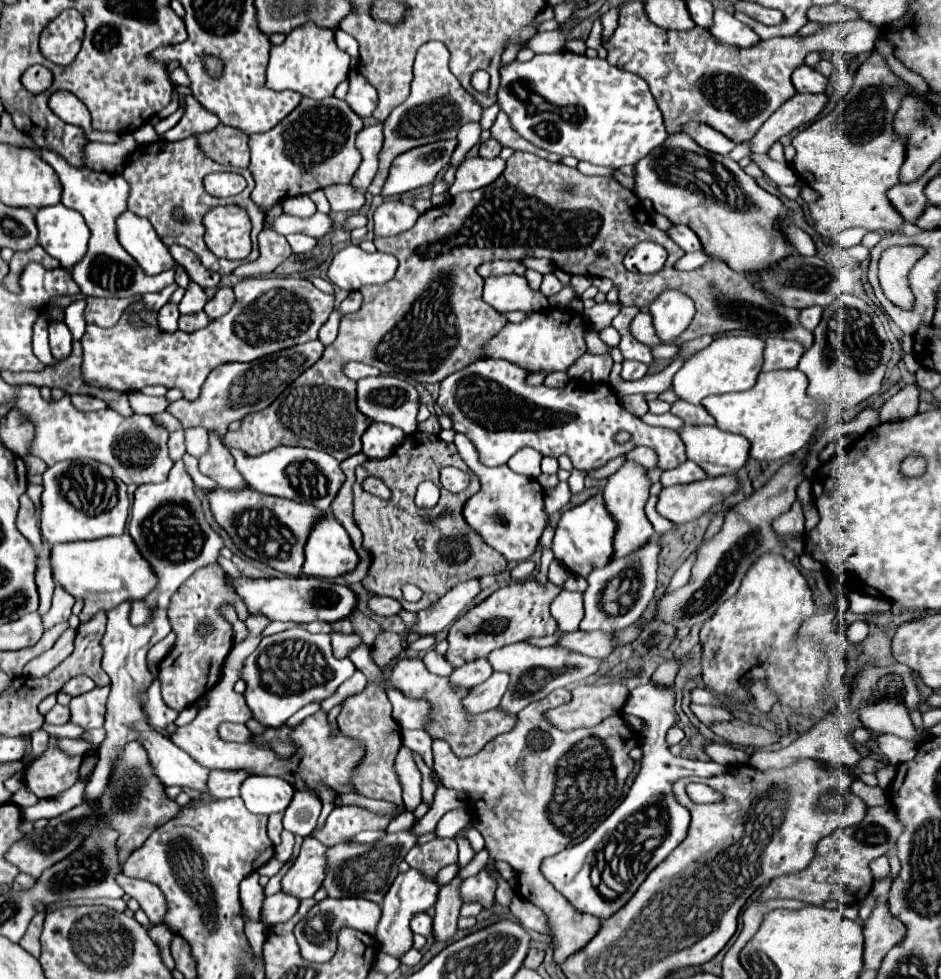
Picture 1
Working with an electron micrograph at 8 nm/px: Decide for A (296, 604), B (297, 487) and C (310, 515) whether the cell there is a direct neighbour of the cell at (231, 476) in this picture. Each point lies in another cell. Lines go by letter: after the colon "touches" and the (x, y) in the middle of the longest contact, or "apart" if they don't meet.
A: apart
B: touches (238, 469)
C: touches (231, 490)

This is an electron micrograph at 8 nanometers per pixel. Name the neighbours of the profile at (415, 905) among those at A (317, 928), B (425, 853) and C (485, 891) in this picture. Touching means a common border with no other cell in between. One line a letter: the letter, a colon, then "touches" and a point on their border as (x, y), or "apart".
A: touches (379, 919)
B: touches (422, 872)
C: apart

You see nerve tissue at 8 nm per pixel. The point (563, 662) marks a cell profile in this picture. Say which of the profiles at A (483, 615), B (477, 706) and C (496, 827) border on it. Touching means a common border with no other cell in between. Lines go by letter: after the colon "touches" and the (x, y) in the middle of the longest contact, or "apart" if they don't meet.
A: touches (505, 645)
B: touches (508, 686)
C: touches (543, 698)

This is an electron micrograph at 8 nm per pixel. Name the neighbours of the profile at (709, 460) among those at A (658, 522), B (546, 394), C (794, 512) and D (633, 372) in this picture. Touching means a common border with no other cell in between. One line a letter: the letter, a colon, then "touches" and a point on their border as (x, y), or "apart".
A: apart
B: touches (684, 444)
C: apart
D: apart

